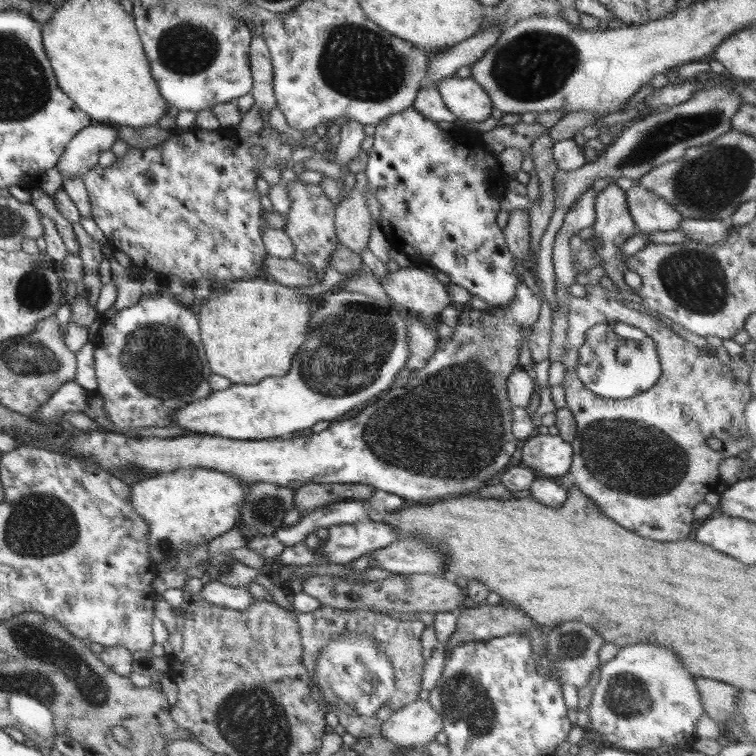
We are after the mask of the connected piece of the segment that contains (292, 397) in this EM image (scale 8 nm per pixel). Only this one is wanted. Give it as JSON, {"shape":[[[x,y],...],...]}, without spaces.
{"shape":[[[335,290],[327,293],[321,299],[319,307],[316,307],[313,310],[310,328],[308,330],[308,340],[306,340],[302,346],[299,346],[298,352],[294,354],[291,369],[284,376],[266,377],[264,380],[257,383],[233,383],[232,386],[226,388],[226,390],[213,391],[210,396],[202,398],[202,400],[190,402],[190,404],[182,406],[182,408],[178,408],[178,410],[174,410],[174,412],[170,414],[170,419],[172,419],[174,424],[192,432],[202,432],[208,435],[216,435],[242,441],[278,438],[284,436],[284,434],[290,434],[290,432],[294,432],[294,430],[306,430],[306,428],[310,428],[312,424],[316,424],[316,422],[320,422],[320,420],[330,420],[333,422],[344,419],[369,403],[376,401],[383,393],[390,390],[392,384],[394,384],[396,378],[398,378],[398,372],[406,366],[408,356],[410,356],[410,349],[408,349],[410,348],[410,345],[408,345],[408,332],[406,332],[407,324],[405,324],[407,317],[409,317],[409,314],[398,307],[390,298],[383,301],[372,298],[372,296],[366,296],[360,292],[342,290]]]}

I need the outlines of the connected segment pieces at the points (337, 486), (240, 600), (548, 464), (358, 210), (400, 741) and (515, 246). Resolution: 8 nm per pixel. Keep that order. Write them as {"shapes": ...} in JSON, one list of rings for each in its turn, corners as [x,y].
{"shapes":[[[[308,483],[295,490],[294,504],[302,517],[318,507],[346,499],[366,499],[374,486],[357,483]]],[[[220,582],[204,585],[197,597],[216,606],[234,610],[246,610],[252,607],[254,602],[248,588],[225,586]]],[[[534,433],[522,448],[522,464],[546,476],[564,476],[572,466],[574,449],[560,435]]],[[[352,190],[335,208],[334,226],[339,243],[361,254],[370,240],[372,220],[368,210],[368,194]]],[[[416,699],[388,717],[380,734],[402,747],[423,748],[443,731],[443,718],[428,700]]],[[[510,212],[509,220],[503,228],[506,244],[510,254],[520,262],[530,256],[531,220],[526,212]]]]}

